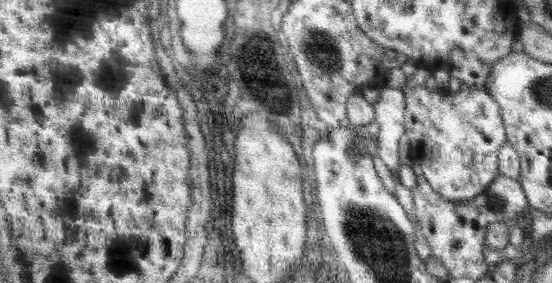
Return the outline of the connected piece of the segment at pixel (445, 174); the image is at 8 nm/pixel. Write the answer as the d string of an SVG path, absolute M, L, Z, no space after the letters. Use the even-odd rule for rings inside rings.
M424 84L411 89L404 88L403 91L406 100L406 107L404 110L404 133L407 134L410 139L410 155L413 161L422 168L421 172L424 174L426 182L445 200L469 201L479 196L500 174L498 171L498 154L499 149L506 143L506 132L500 113L500 106L497 104L497 101L489 95L486 90L473 87L463 87L457 93L441 94L441 92L429 91Z

